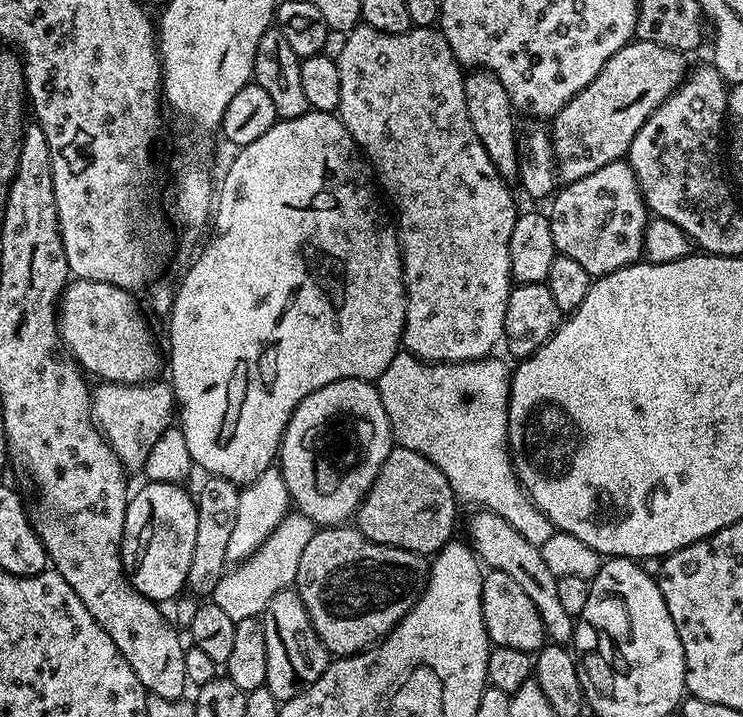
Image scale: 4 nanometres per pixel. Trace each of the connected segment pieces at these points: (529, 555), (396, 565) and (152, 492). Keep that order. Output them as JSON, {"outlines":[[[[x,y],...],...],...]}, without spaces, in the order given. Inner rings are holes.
{"outlines":[[[[472,510],[468,516],[468,537],[467,543],[470,545],[477,561],[485,569],[510,574],[522,590],[530,597],[530,602],[538,610],[538,614],[544,623],[544,631],[547,639],[553,644],[567,645],[572,639],[572,629],[574,627],[574,618],[566,609],[562,607],[562,602],[558,599],[558,590],[556,589],[556,577],[550,574],[550,569],[546,567],[546,562],[542,562],[542,554],[537,545],[526,542],[506,518],[502,518],[497,512],[487,510]]],[[[324,526],[311,533],[294,564],[294,578],[299,603],[308,611],[311,631],[329,653],[337,657],[362,652],[384,639],[395,628],[402,615],[402,608],[396,603],[408,592],[421,560],[416,556],[398,556],[397,549],[381,544],[371,544],[352,526]]],[[[144,484],[131,493],[128,509],[124,511],[124,541],[120,543],[120,558],[125,573],[132,572],[130,583],[153,602],[168,600],[172,592],[181,592],[188,583],[190,558],[194,554],[194,538],[198,530],[196,517],[196,501],[187,496],[176,484]]]]}

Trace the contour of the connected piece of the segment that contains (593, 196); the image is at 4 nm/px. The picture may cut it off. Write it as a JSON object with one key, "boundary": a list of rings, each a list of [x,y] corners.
{"boundary":[[[623,159],[616,160],[613,164],[602,166],[598,170],[594,170],[594,174],[586,174],[582,179],[576,180],[572,184],[564,184],[563,187],[551,197],[552,212],[548,216],[548,225],[550,226],[550,234],[552,241],[556,247],[557,253],[566,258],[574,258],[574,262],[582,265],[582,270],[586,270],[589,276],[599,278],[601,276],[609,276],[611,272],[616,272],[619,268],[628,268],[631,264],[637,263],[644,256],[644,231],[648,228],[650,213],[648,205],[644,203],[644,196],[640,193],[640,184],[636,180],[636,175],[632,173],[631,166]]]}

